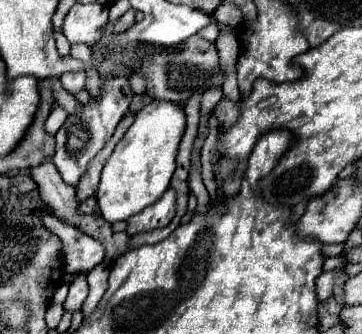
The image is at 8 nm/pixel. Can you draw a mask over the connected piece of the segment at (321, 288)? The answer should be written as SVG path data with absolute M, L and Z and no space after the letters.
M322 272L316 278L316 298L318 298L318 302L324 302L332 294L332 288L334 288L332 272Z

